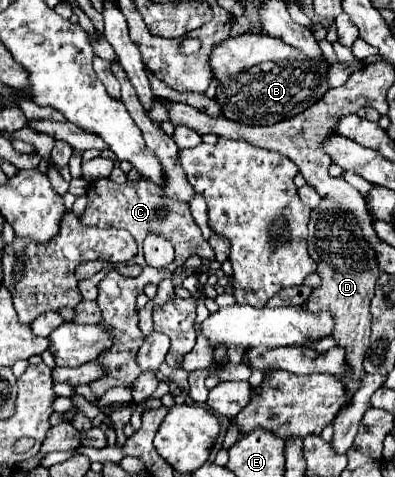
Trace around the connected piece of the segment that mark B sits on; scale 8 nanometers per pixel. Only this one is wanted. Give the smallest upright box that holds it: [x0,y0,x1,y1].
[211,33,329,123]

